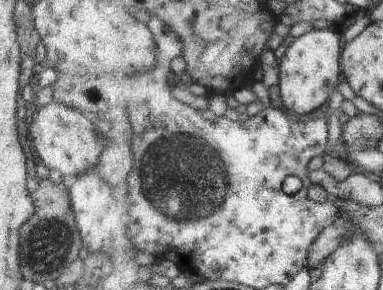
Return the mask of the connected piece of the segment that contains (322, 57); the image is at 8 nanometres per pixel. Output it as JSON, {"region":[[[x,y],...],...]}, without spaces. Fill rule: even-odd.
{"region":[[[313,30],[297,40],[287,49],[286,55],[280,61],[279,88],[284,106],[288,111],[298,116],[310,115],[326,101],[337,89],[343,71],[343,51],[345,40],[343,35],[324,30]]]}

